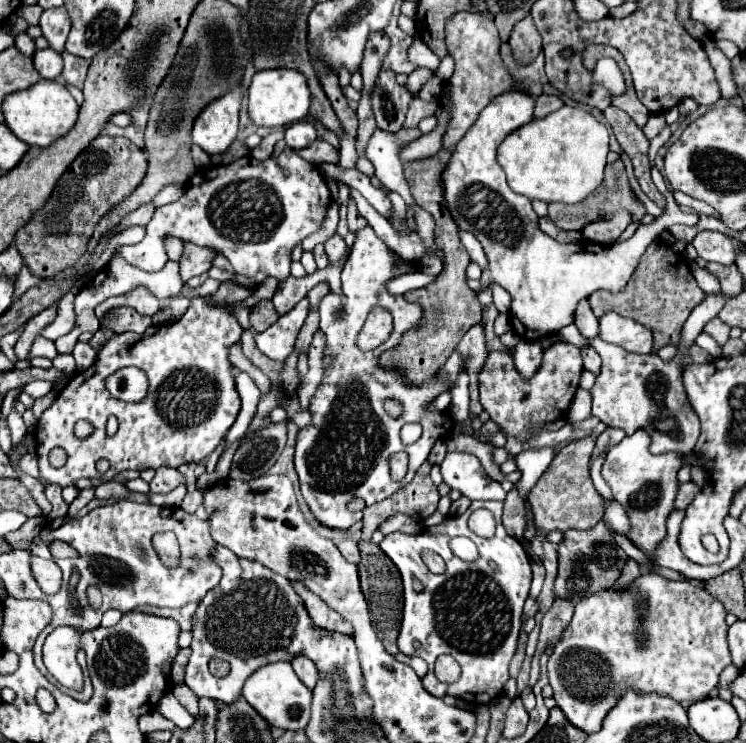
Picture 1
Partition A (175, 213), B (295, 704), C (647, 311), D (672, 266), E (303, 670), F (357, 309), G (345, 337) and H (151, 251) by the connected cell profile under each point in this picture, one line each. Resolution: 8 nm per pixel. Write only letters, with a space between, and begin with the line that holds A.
A H
B
C D
E
F G

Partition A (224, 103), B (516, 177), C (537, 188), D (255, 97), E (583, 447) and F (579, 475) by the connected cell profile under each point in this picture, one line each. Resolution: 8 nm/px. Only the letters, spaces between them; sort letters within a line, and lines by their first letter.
A
B C
D
E F

